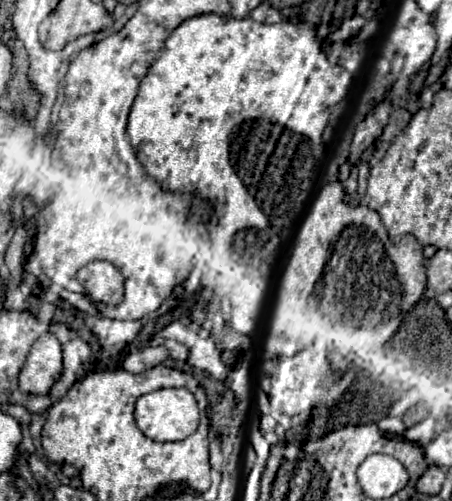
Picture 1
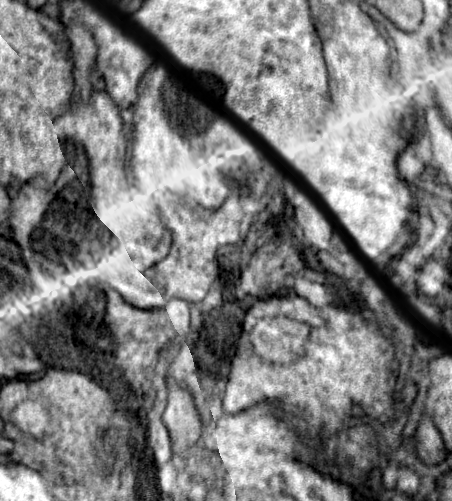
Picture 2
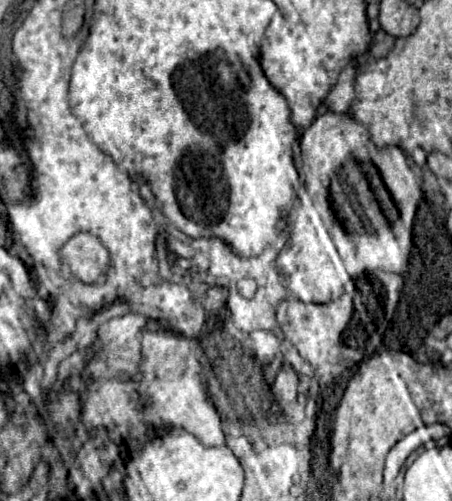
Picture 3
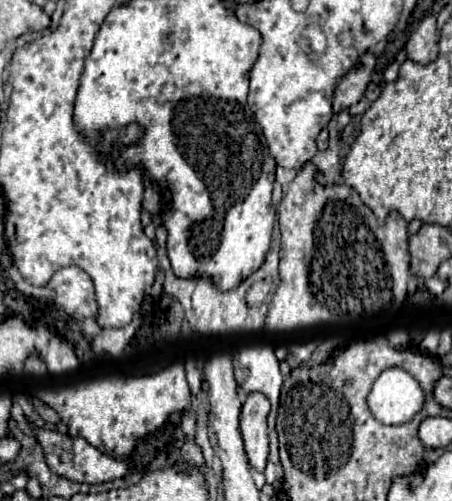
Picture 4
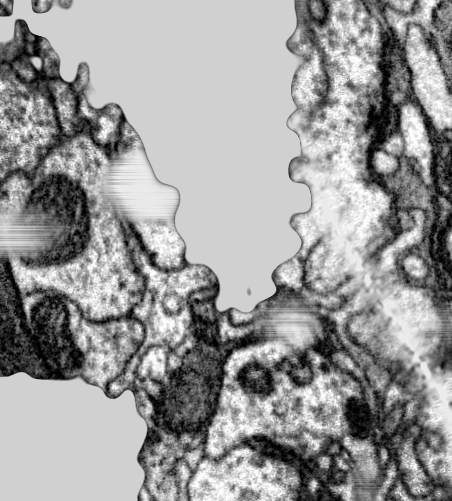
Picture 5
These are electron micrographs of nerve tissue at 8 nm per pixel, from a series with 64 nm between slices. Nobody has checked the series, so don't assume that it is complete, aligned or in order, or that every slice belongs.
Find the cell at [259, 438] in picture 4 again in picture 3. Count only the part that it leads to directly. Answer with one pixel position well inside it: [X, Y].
[286, 381]

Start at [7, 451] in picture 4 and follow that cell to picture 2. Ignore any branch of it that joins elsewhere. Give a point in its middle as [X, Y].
[430, 447]

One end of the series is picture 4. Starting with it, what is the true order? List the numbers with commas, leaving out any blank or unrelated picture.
4, 1, 2, 5, 3

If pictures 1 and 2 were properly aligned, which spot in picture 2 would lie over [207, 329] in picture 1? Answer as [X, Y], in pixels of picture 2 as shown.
[258, 247]

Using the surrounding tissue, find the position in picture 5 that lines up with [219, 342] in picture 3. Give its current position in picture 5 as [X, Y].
[203, 355]

